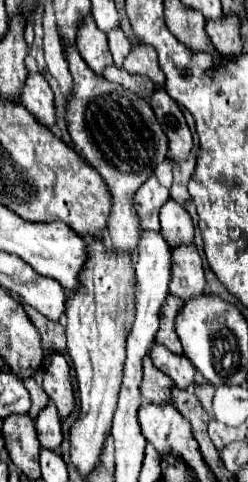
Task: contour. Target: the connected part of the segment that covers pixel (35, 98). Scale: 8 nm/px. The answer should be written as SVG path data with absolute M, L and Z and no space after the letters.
M28 73L20 103L24 103L24 107L34 115L34 119L46 129L52 129L56 125L54 93L42 73Z

